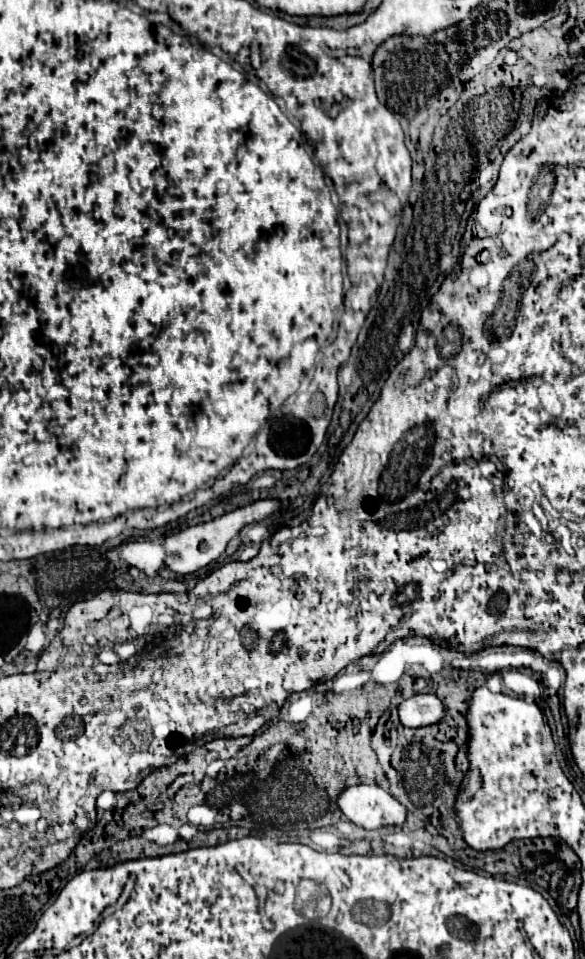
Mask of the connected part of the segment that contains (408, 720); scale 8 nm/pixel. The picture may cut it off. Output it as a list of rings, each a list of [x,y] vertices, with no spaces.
[[[424,693],[406,699],[400,707],[400,721],[404,727],[420,727],[420,725],[436,725],[444,719],[444,703],[440,701],[440,713],[437,713],[437,696]]]

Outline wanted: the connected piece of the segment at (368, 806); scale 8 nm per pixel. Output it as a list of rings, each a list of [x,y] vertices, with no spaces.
[[[354,785],[338,797],[342,813],[362,829],[380,829],[386,825],[402,825],[406,807],[378,785]]]

